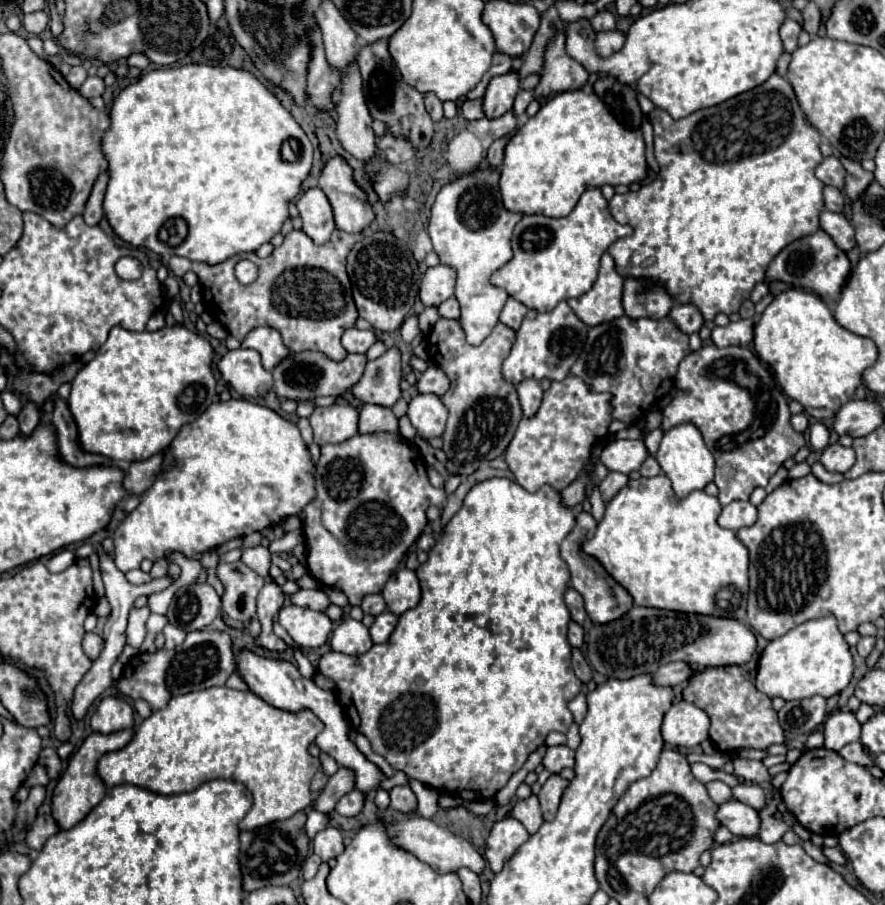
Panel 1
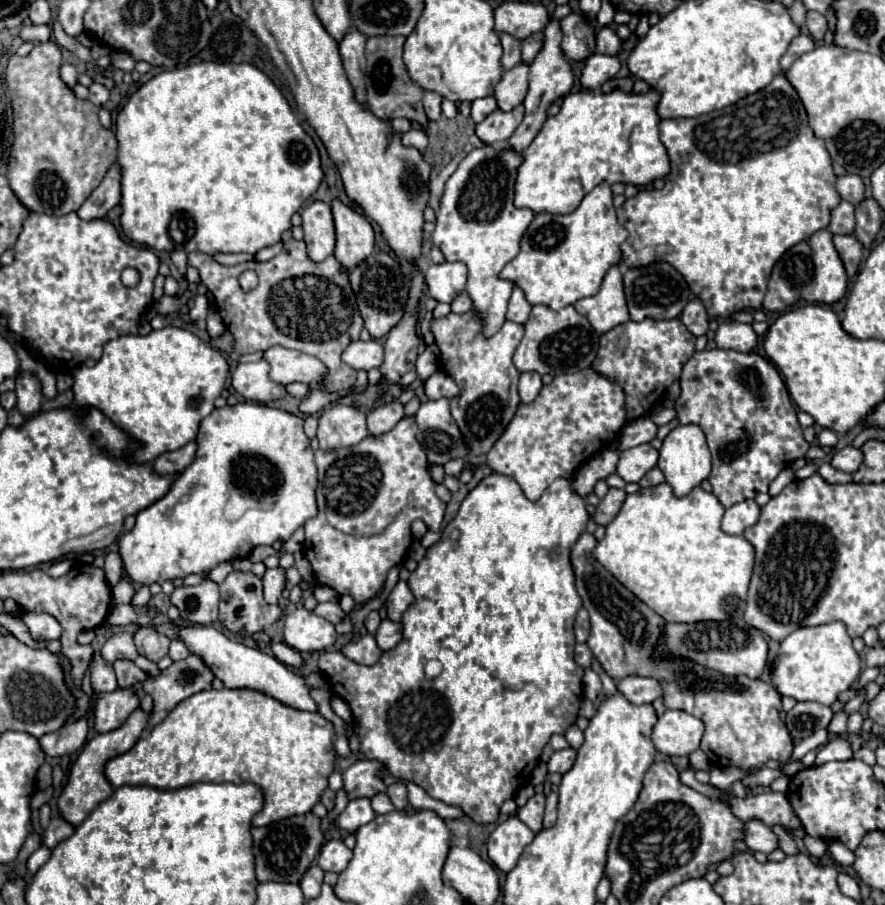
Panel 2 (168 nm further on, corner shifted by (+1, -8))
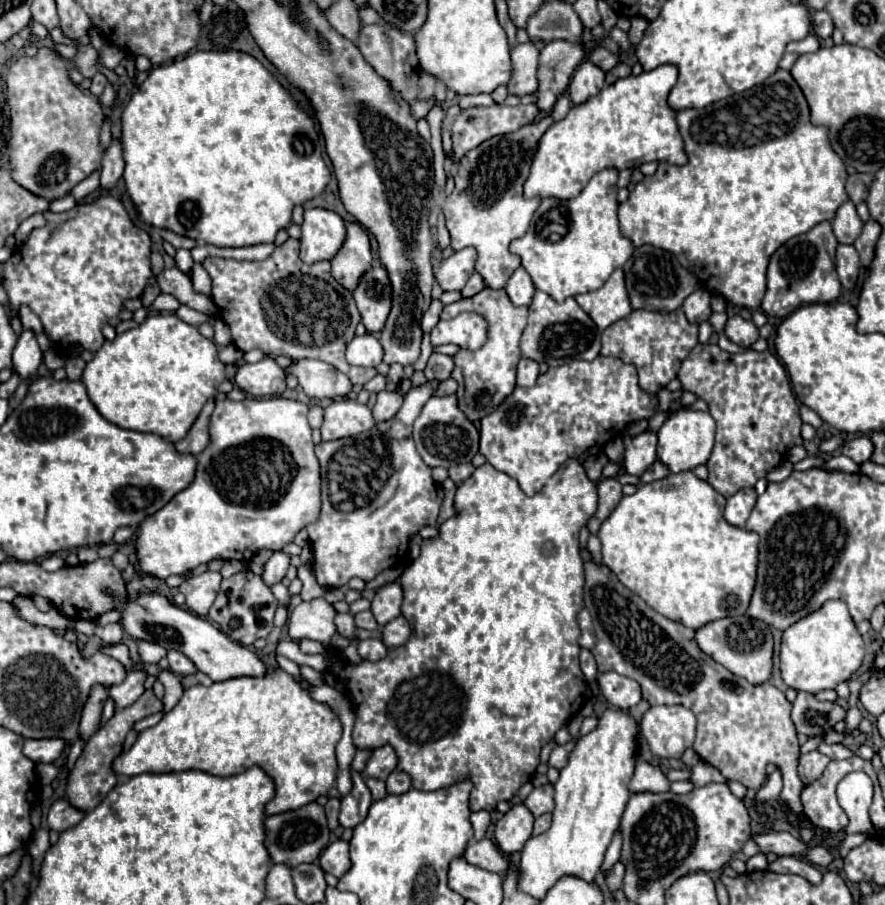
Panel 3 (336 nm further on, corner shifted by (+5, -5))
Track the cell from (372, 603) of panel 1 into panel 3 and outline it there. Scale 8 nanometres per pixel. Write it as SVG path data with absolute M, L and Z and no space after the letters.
M371 610L355 614L355 624L357 624L357 628L365 628L365 630L377 630L379 628L379 624L375 622Z

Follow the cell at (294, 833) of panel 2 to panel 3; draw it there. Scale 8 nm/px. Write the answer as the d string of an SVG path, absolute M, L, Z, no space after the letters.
M309 802L297 810L289 810L289 812L281 812L275 816L267 816L265 820L267 826L267 850L271 854L271 860L277 864L287 864L287 866L299 866L303 862L315 862L321 854L321 850L325 850L325 846L329 844L329 826L327 826L327 818L325 818L325 808L319 806L317 802Z

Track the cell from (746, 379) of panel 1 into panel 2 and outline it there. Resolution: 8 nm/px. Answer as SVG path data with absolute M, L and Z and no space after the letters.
M731 349L697 351L685 363L679 383L681 395L675 401L677 419L681 425L695 423L703 429L713 455L709 483L713 485L713 495L725 509L739 501L753 499L757 493L767 493L769 483L779 475L779 471L807 453L809 443L803 439L803 431L797 423L797 411L793 409L787 387L775 365L759 353L739 353Z

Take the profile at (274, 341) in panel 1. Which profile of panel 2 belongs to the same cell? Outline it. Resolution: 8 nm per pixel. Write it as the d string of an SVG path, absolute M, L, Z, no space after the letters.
M281 345L263 351L263 359L271 365L269 377L275 383L283 383L283 385L293 381L301 381L307 385L321 383L323 375L327 373L325 365L317 357L311 357L295 349L285 349Z

